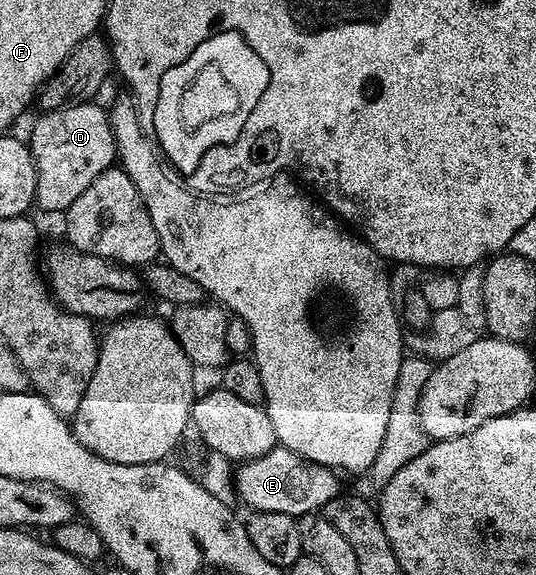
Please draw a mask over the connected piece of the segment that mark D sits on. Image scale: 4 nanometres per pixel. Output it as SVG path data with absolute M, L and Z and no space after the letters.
M85 103L83 105L67 105L61 109L49 109L41 112L40 118L32 125L32 138L27 138L26 144L32 151L34 167L36 168L36 189L34 205L38 210L45 209L48 213L67 211L70 203L90 187L90 183L98 175L102 175L104 169L113 168L117 160L116 144L114 143L114 131L110 127L108 118L109 110L103 109L97 103Z

